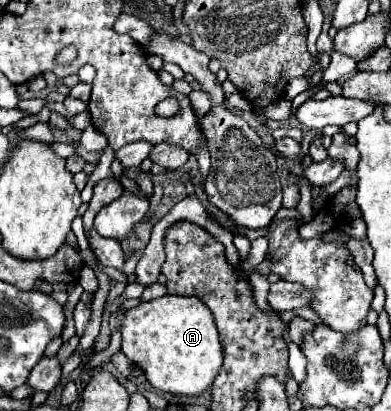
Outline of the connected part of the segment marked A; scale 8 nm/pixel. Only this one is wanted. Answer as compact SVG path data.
M164 295L152 301L140 301L138 307L130 309L122 317L122 351L130 361L134 361L150 381L156 391L166 391L172 395L200 395L210 389L218 369L222 367L222 349L218 341L218 331L210 309L198 301L198 297Z

